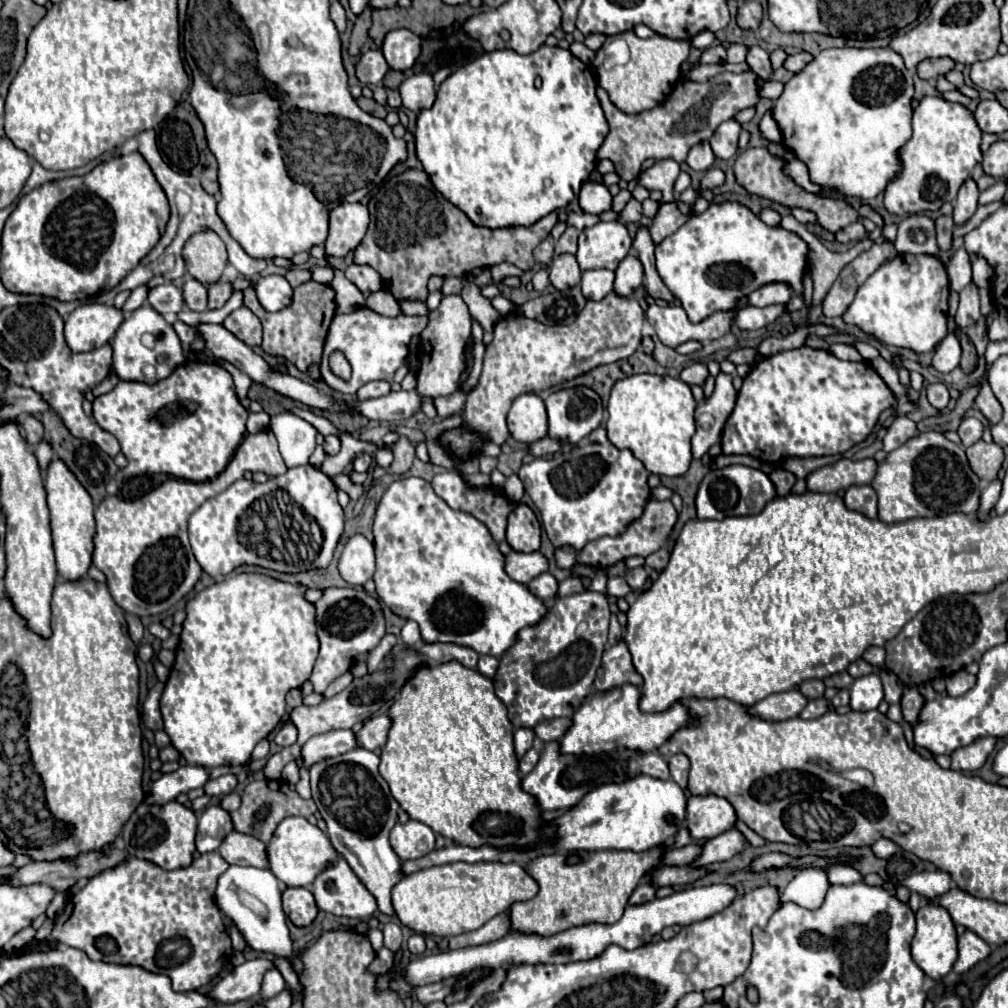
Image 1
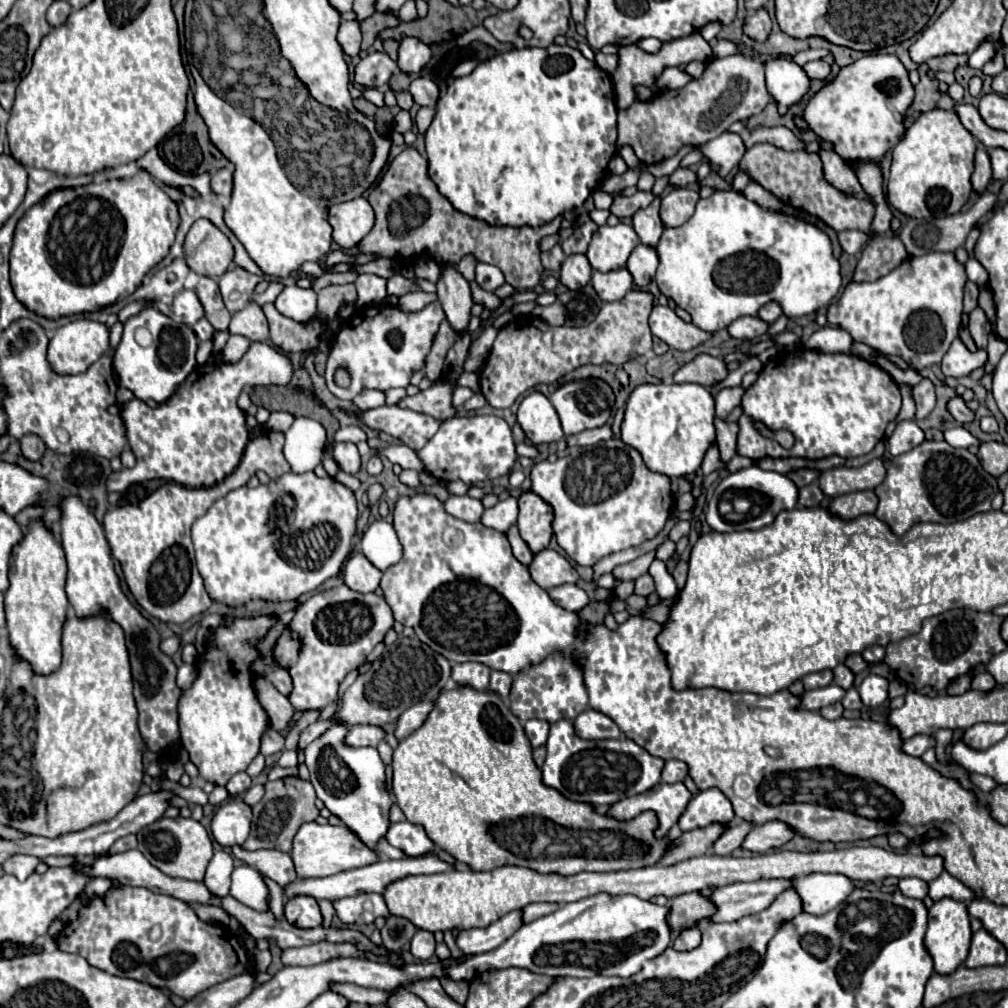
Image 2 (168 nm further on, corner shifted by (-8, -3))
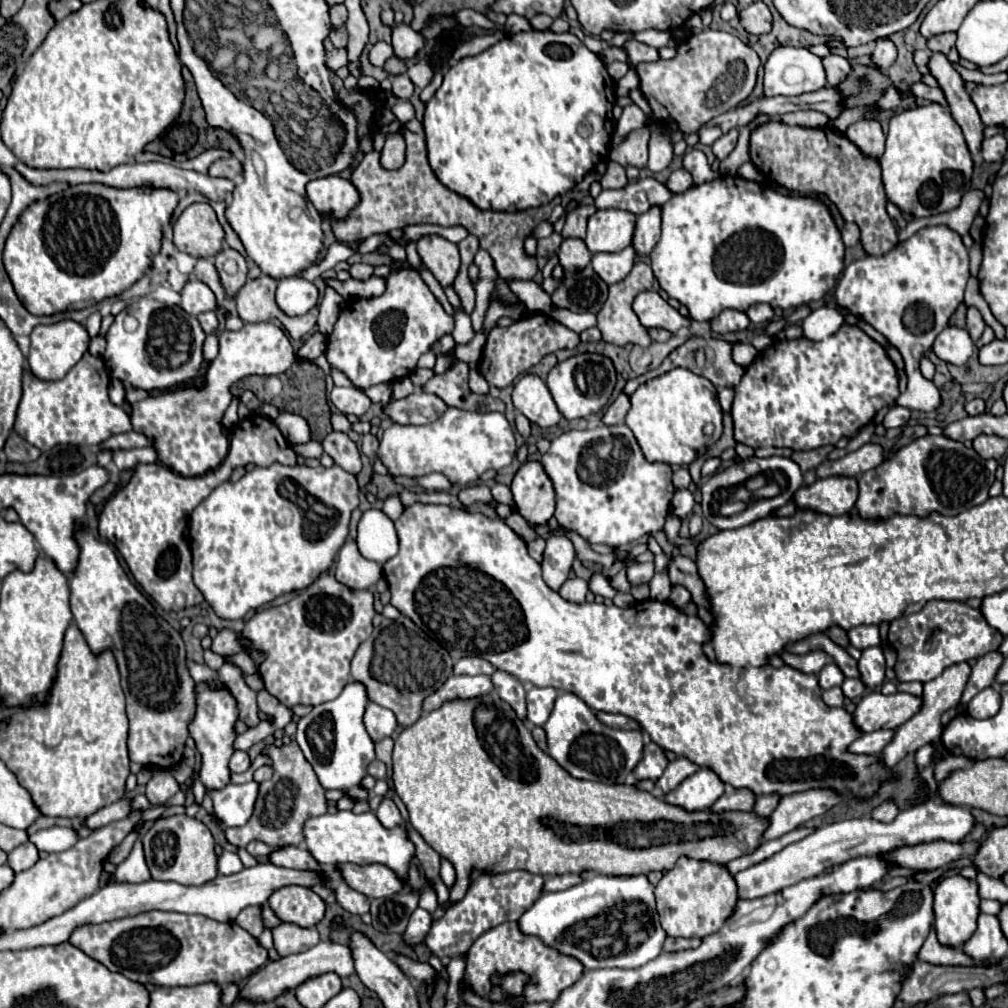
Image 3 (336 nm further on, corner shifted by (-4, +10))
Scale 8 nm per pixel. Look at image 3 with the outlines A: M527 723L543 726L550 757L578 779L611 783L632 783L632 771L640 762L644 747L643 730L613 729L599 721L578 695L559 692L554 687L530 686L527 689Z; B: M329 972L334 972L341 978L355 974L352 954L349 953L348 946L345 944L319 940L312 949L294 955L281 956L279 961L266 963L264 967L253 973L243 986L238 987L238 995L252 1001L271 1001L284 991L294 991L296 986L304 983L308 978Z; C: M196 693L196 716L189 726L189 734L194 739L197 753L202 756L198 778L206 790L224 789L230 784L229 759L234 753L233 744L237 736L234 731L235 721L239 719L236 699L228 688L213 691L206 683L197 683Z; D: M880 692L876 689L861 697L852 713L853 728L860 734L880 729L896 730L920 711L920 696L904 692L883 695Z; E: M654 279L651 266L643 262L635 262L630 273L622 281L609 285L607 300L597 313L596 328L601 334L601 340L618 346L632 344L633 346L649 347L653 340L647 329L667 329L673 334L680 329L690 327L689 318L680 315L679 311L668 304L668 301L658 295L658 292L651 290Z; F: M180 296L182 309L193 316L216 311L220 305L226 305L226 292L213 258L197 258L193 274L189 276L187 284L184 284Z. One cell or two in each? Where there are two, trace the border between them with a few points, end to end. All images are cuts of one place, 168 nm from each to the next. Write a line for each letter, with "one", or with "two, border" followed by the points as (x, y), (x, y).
A: two, border (559, 692), (554, 699), (553, 706), (543, 726)
B: one
C: one
D: one
E: two, border (650, 290), (641, 290), (631, 302), (631, 309), (635, 317), (647, 328)
F: two, border (192, 276), (201, 280), (211, 290), (218, 306)

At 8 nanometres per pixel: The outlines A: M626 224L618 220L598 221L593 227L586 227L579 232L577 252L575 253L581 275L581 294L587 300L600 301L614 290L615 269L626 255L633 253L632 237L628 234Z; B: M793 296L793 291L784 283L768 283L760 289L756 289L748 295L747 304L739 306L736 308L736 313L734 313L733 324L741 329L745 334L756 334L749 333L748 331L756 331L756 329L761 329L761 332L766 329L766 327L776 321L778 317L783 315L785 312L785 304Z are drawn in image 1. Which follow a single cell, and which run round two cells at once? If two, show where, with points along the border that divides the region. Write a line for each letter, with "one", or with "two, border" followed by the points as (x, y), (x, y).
A: two, border (614, 270), (594, 268), (586, 269), (582, 272)
B: two, border (747, 304), (758, 307), (769, 304), (784, 304)

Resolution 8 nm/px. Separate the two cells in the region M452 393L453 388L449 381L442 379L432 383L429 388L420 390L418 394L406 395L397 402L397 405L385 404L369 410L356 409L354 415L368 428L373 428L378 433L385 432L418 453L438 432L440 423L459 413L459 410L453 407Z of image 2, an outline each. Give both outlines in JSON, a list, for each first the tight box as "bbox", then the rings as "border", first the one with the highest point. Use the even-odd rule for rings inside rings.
[{"bbox":[397,379,459,423],"border":[[[442,379],[432,383],[429,388],[420,390],[418,394],[406,395],[397,402],[397,406],[432,416],[442,423],[459,413],[459,410],[453,407],[452,393],[453,388],[449,381]]]},{"bbox":[354,404,440,453],"border":[[[385,404],[369,410],[356,409],[354,415],[368,428],[393,436],[417,453],[435,436],[440,427],[439,420],[432,416],[397,405]]]}]

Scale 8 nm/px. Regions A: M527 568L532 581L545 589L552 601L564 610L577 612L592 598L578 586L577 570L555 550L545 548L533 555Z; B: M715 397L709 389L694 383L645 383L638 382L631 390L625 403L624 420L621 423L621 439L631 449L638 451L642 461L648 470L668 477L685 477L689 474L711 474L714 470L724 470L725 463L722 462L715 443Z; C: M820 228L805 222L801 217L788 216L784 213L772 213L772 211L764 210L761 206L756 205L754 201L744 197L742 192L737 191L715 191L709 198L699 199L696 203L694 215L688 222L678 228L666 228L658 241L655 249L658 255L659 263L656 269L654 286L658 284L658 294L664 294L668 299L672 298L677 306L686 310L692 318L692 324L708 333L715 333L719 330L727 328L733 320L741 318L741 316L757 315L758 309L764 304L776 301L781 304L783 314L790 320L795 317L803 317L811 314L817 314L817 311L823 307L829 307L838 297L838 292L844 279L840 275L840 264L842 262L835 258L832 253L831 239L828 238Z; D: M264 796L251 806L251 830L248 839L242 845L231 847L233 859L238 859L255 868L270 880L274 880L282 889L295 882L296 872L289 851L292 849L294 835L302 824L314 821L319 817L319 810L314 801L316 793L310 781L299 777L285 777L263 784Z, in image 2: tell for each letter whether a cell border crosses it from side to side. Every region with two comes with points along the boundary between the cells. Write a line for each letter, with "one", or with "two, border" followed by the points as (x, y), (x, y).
A: two, border (576, 583), (559, 583), (547, 591)
B: two, border (715, 443), (712, 443), (703, 453), (700, 471)
C: one
D: two, border (240, 845), (252, 850), (273, 848), (288, 853)

